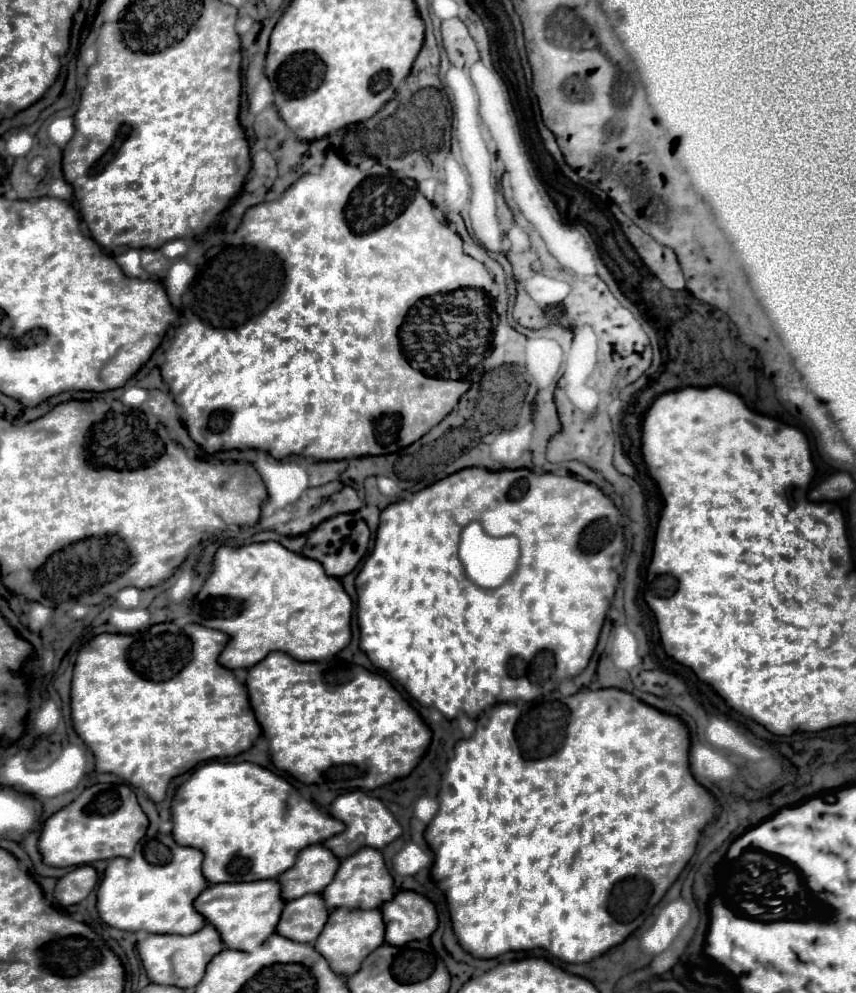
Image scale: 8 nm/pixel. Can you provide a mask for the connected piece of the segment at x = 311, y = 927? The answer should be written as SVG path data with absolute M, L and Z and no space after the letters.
M303 895L299 899L287 901L275 933L299 943L313 943L327 923L327 907L319 895Z

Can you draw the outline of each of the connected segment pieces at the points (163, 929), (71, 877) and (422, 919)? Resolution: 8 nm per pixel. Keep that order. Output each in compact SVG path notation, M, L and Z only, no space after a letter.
M159 839L141 841L135 847L135 853L129 859L111 859L97 887L97 913L103 923L123 929L123 931L147 931L155 935L191 935L203 927L203 919L191 911L191 899L207 887L207 881L201 873L201 851L193 847L177 847L173 841L165 841L169 849L169 863L161 865L155 857L155 863L145 857L145 847L163 843Z
M81 865L71 869L65 877L61 877L55 885L55 899L61 907L75 905L83 901L97 885L97 871L89 865Z
M397 891L391 901L381 905L381 915L385 921L385 941L393 947L401 947L403 943L425 939L437 929L437 913L433 903L415 891Z

